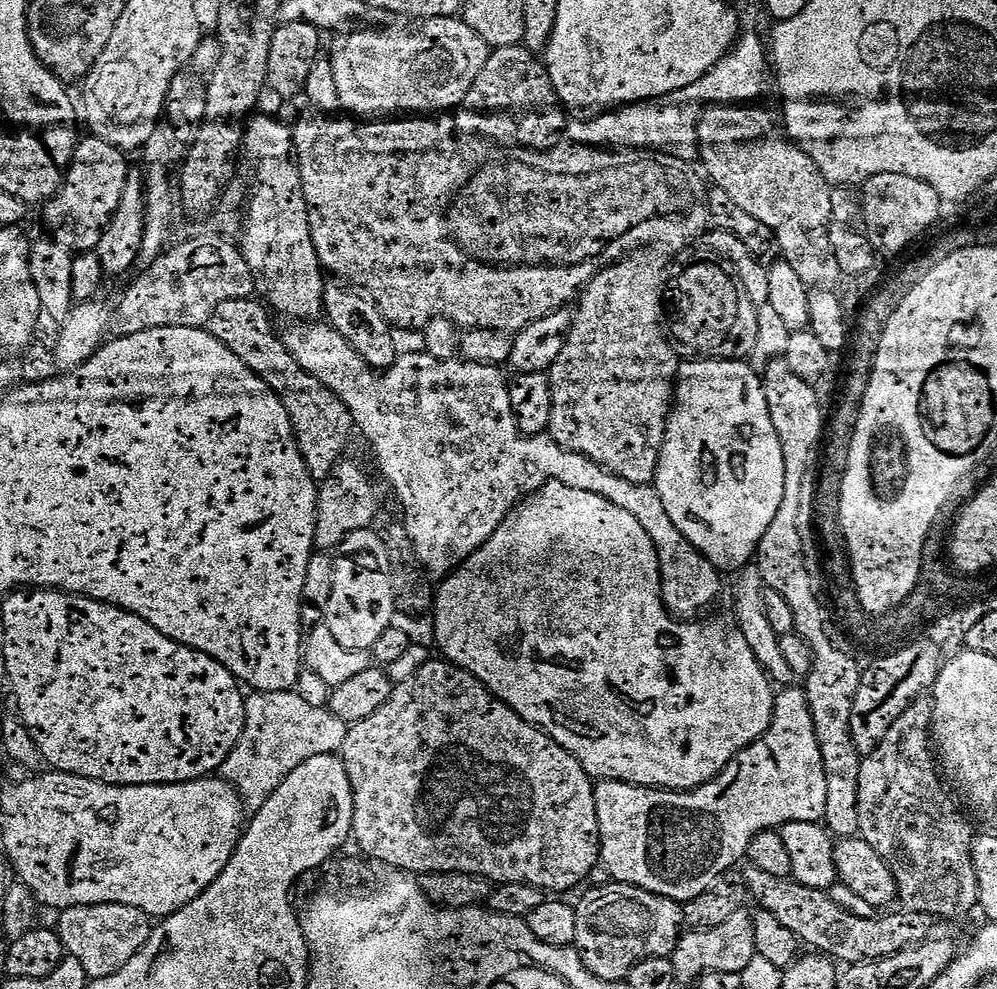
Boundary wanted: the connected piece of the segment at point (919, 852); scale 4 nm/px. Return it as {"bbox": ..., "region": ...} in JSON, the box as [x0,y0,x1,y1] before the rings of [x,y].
{"bbox":[857,698,980,918],"region":[[[917,698],[890,726],[881,744],[861,759],[857,810],[859,839],[867,842],[894,874],[899,903],[904,903],[903,911],[918,912],[925,918],[960,916],[975,909],[980,898],[972,866],[973,825],[963,811],[956,812],[957,805],[948,801],[949,793],[946,788],[944,793],[943,787],[930,747],[930,704],[927,699]]]}

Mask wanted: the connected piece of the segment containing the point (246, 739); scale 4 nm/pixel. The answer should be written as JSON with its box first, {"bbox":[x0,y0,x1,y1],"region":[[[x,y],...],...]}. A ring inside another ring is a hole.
{"bbox":[219,690,349,810],"region":[[[293,690],[290,692],[252,692],[244,702],[244,731],[241,732],[238,742],[234,746],[234,750],[226,758],[226,762],[220,767],[219,775],[228,782],[236,790],[241,801],[245,805],[250,806],[249,809],[255,810],[268,801],[270,794],[274,794],[274,790],[278,790],[278,786],[288,775],[294,770],[298,770],[298,766],[302,766],[302,762],[306,762],[315,756],[331,756],[339,753],[341,746],[344,745],[344,739],[348,733],[349,725],[344,724],[338,718],[334,718],[334,714],[329,712],[327,707],[320,706],[315,708],[310,701],[304,696],[299,696],[299,691]]]}

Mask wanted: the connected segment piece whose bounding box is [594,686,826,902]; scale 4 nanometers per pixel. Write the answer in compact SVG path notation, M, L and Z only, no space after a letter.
M788 686L775 693L776 705L772 711L772 725L761 734L760 739L752 743L748 748L743 748L736 757L725 766L712 780L708 780L702 786L693 788L691 792L668 792L664 788L643 788L637 784L627 784L617 780L601 780L595 785L596 813L598 814L598 826L600 827L600 864L609 872L611 879L618 884L629 884L635 888L641 888L647 892L653 892L656 896L665 896L677 902L687 902L698 898L707 888L723 876L725 872L735 869L739 860L743 861L748 855L748 847L754 837L760 832L779 830L783 824L790 822L810 822L815 824L823 821L826 814L826 776L822 752L818 746L816 731L812 722L812 715L808 710L808 694L803 687Z

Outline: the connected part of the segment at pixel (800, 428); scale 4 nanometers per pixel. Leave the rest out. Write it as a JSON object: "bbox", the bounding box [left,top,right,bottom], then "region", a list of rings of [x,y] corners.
{"bbox":[762,358,826,496],"region":[[[783,358],[772,360],[762,370],[766,406],[770,406],[770,422],[774,422],[774,430],[778,430],[778,438],[782,442],[782,452],[788,452],[788,496],[796,496],[800,492],[800,472],[804,472],[804,464],[817,463],[816,447],[821,447],[822,437],[826,432],[826,408],[820,405],[820,396],[813,385],[803,380]]]}

